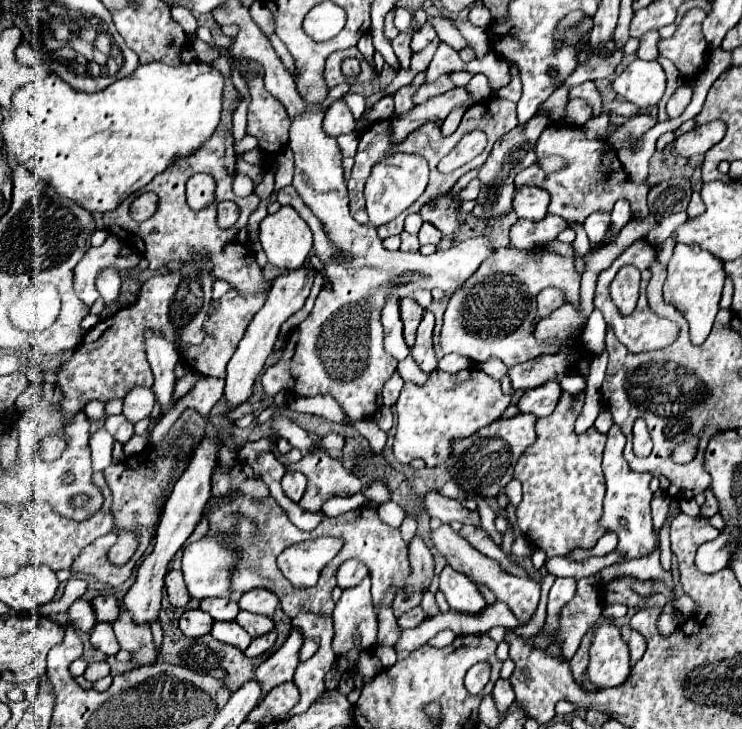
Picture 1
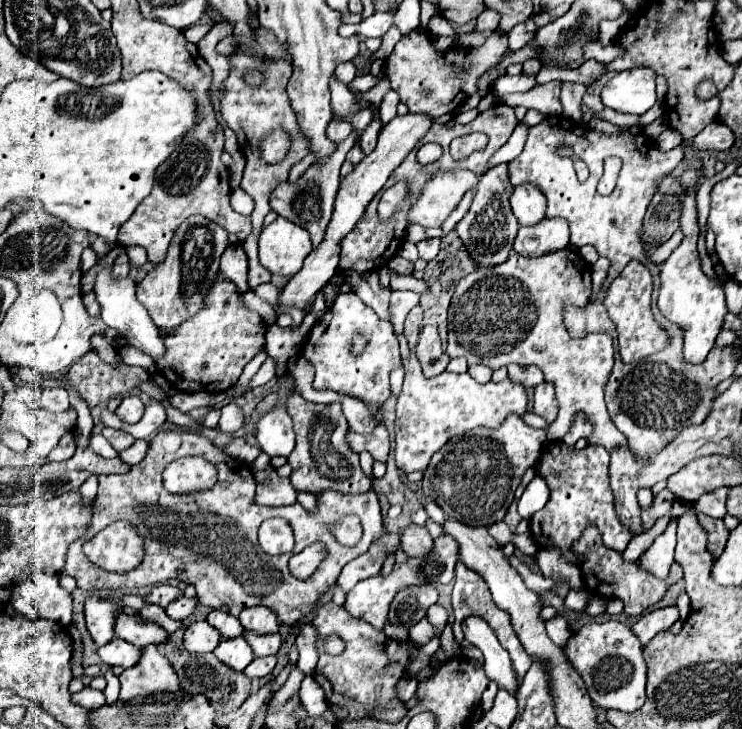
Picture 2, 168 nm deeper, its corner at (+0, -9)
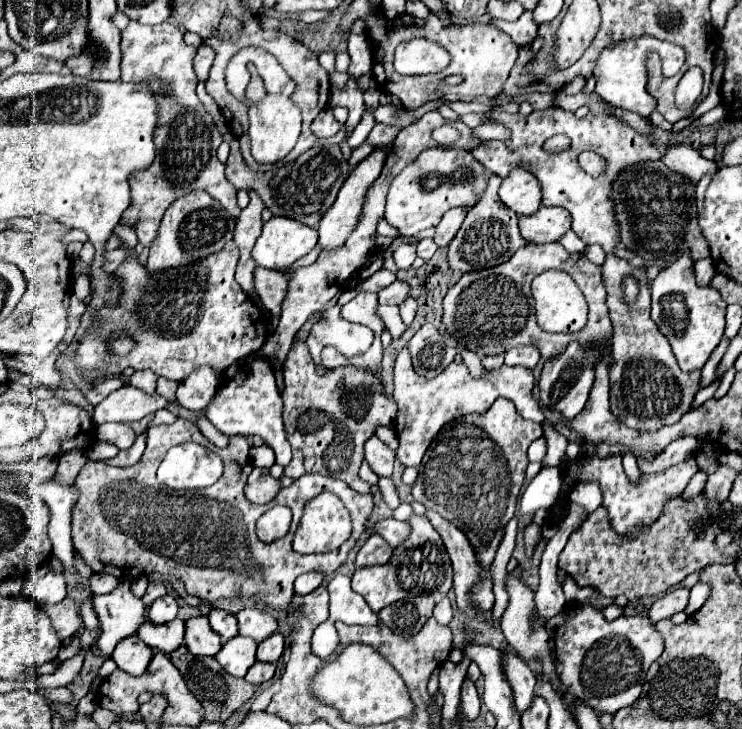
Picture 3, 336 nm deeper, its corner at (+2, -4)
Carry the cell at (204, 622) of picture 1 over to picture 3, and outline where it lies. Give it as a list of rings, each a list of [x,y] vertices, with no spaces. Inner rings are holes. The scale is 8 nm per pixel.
[[[205,616],[189,618],[185,628],[185,644],[191,654],[195,656],[215,656],[221,650],[221,636],[211,632]]]

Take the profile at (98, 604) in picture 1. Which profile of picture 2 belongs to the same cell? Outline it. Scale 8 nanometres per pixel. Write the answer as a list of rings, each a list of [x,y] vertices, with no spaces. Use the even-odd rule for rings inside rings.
[[[121,613],[121,617],[117,617],[117,629],[115,629],[117,637],[137,645],[137,647],[145,647],[145,645],[161,645],[167,643],[169,633],[151,621],[145,621],[139,615],[125,615]]]

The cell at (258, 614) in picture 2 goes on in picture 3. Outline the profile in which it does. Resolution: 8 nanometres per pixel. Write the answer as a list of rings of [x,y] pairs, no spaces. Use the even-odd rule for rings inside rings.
[[[245,608],[237,614],[237,620],[239,620],[239,634],[249,636],[257,642],[265,640],[277,630],[277,620],[267,610]]]

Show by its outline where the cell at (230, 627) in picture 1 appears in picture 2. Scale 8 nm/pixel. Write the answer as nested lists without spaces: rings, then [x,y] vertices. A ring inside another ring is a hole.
[[[235,637],[229,641],[221,641],[221,645],[213,651],[221,663],[231,667],[233,671],[243,671],[253,661],[253,649],[245,641],[245,637]]]

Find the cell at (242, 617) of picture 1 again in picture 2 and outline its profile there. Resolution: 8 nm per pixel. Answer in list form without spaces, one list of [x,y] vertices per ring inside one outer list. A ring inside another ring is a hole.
[[[245,633],[245,639],[249,639],[249,645],[255,651],[255,657],[267,657],[267,655],[277,655],[281,647],[281,637],[279,633],[269,635],[269,637],[253,637],[253,633]]]

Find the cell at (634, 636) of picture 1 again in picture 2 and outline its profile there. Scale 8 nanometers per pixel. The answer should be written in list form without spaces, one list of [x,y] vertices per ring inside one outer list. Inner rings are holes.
[[[663,607],[657,611],[651,611],[647,615],[643,615],[635,625],[633,631],[637,633],[637,637],[641,639],[641,643],[645,645],[649,639],[653,639],[659,631],[667,631],[675,621],[679,619],[679,609],[677,607]]]

